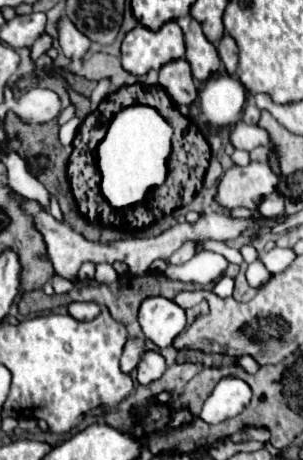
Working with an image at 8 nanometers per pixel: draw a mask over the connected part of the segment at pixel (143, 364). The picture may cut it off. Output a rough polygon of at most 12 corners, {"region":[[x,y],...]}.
{"region":[[145,350],[137,364],[137,382],[163,376],[167,364],[155,350]]}

